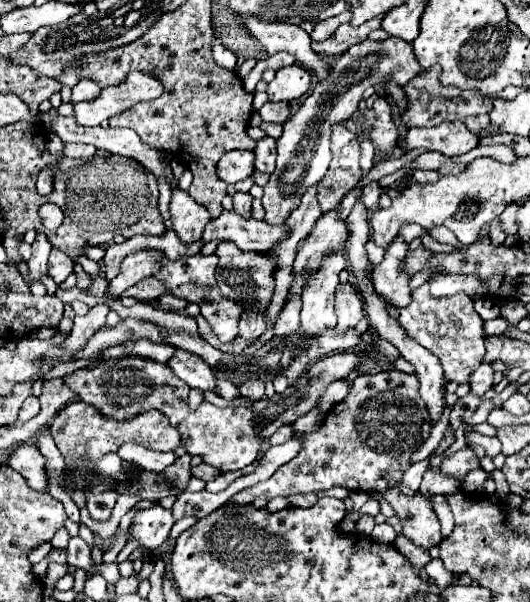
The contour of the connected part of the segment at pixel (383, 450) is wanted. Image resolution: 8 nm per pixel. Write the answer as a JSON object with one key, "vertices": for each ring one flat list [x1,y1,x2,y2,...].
{"vertices":[[390,370,374,376,358,376,348,398,326,412,322,426,316,432,300,434,302,448,296,458,282,464,270,480,238,492,230,498,230,502,250,504,258,496,266,496,270,500,276,496,324,492,334,484,342,484,354,492,378,490,402,520,404,536,424,548,438,546,442,534,438,518,432,510,432,498,420,490,412,496,406,496,400,490,402,474,410,468,412,454,428,440,430,428,428,408,418,394,416,374]]}

